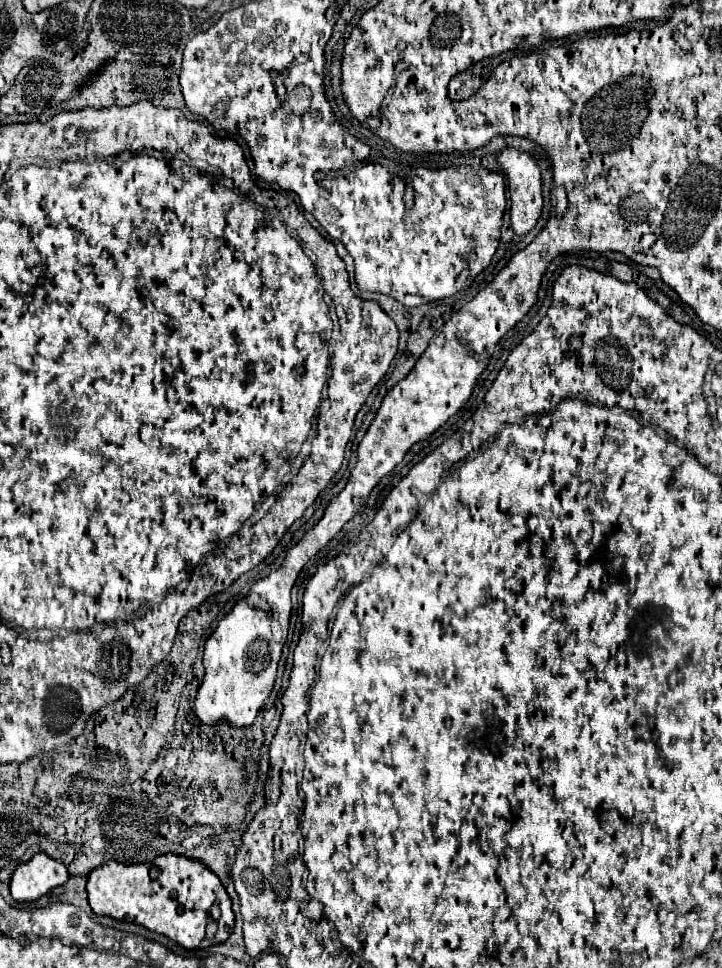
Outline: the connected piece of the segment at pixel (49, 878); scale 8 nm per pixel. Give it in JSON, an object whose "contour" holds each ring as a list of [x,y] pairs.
{"contour":[[[45,852],[35,854],[29,862],[17,866],[11,876],[11,896],[17,902],[31,902],[49,890],[63,886],[69,874],[63,862],[49,858]]]}

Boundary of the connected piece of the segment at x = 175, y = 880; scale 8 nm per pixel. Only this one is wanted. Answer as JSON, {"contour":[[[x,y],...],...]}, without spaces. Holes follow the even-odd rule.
{"contour":[[[163,854],[163,856],[155,858],[153,864],[127,866],[127,864],[119,864],[119,862],[105,862],[89,872],[87,898],[89,898],[89,906],[95,914],[103,914],[103,916],[117,918],[117,920],[123,920],[125,916],[139,918],[141,926],[171,938],[173,942],[181,944],[187,950],[207,948],[207,946],[225,942],[229,938],[229,934],[233,930],[233,922],[235,922],[233,910],[231,910],[231,898],[227,896],[221,880],[199,860],[191,860],[191,858],[177,856],[177,854]],[[211,922],[217,924],[213,938],[207,936],[207,926]]]}

